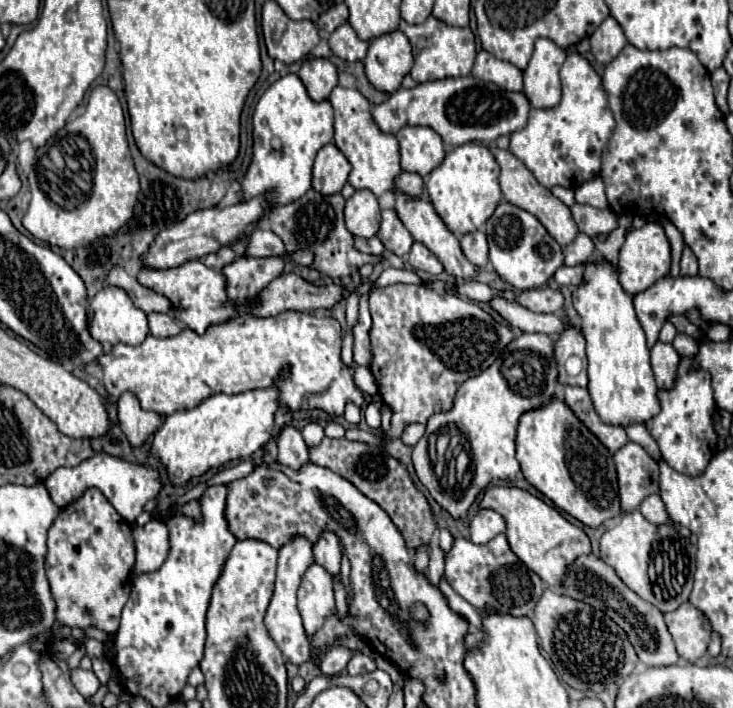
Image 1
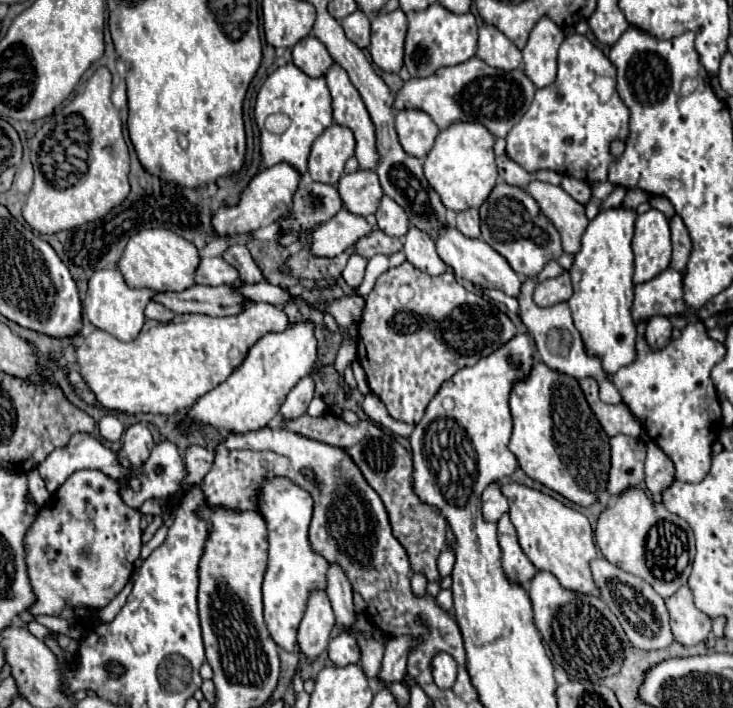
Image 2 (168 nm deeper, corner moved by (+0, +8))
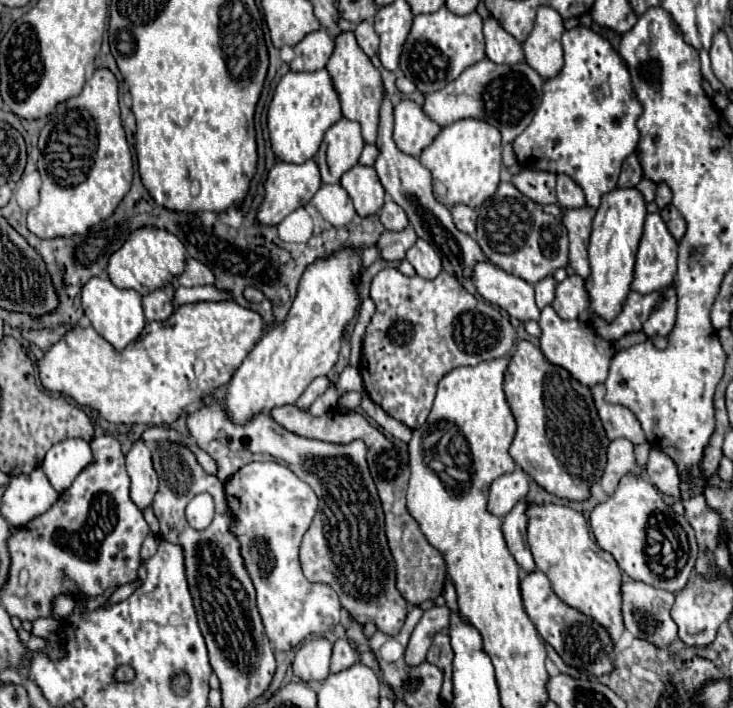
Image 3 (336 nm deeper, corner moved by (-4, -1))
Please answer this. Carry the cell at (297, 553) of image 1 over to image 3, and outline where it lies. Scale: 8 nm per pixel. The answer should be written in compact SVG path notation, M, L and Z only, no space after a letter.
M273 461L273 463L245 465L225 483L225 493L227 493L231 515L235 519L235 525L231 527L231 531L241 541L241 553L257 589L257 607L263 617L265 635L269 637L271 645L277 651L291 651L307 637L323 635L325 631L329 631L331 629L329 623L339 623L343 607L335 591L331 591L331 587L327 587L325 583L309 583L299 565L301 539L309 529L311 519L315 517L315 507L319 503L311 487L307 487L307 483L303 483L291 469Z

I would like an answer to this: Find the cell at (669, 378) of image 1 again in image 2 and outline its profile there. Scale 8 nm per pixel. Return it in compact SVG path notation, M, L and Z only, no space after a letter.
M651 316L645 328L645 338L651 348L663 348L671 342L673 324L669 316Z

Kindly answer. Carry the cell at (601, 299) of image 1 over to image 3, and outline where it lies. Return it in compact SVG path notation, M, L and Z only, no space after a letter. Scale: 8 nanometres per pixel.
M615 189L603 195L593 219L589 243L591 275L585 279L589 315L599 315L599 319L607 319L607 323L611 323L611 319L615 319L615 315L619 315L619 311L623 309L623 299L627 299L635 275L635 255L643 235L645 215L645 201L637 189Z

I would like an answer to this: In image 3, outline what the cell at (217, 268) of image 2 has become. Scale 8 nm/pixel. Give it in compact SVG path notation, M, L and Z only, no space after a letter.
M187 259L187 267L185 273L181 277L177 277L179 285L183 287L197 287L197 285L213 285L215 283L215 275L211 275L211 269L195 259Z

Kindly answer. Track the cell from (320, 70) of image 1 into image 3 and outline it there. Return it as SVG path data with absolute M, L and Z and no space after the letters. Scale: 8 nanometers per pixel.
M323 29L309 33L303 41L295 45L295 59L291 61L291 71L311 73L323 69L331 59L333 49L335 43Z

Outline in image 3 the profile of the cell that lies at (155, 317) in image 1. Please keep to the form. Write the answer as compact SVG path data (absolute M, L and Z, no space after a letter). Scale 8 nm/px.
M165 285L163 289L157 289L149 295L143 297L143 309L145 309L145 319L151 321L163 321L169 319L175 311L173 307L173 285Z

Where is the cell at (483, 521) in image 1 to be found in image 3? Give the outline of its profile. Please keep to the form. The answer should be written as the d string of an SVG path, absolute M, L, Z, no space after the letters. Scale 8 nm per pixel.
M517 467L513 473L501 475L499 479L493 481L487 509L497 517L505 517L515 507L515 503L525 499L527 491L529 491L529 477L523 473L521 467Z

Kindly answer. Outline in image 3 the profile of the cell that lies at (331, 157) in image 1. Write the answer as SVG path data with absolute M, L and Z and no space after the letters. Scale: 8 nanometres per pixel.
M343 117L329 127L315 157L315 163L321 171L321 181L327 185L337 183L345 171L357 165L363 147L365 143L361 139L359 123Z

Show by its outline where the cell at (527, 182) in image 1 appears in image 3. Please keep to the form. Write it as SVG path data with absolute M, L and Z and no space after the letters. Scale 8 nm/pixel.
M593 207L563 209L563 225L569 233L569 267L583 279L589 277L587 245L591 235L591 223L595 217Z

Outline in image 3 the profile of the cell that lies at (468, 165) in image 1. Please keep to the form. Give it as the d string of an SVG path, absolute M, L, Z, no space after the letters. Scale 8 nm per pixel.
M461 119L449 127L443 127L435 141L423 149L419 161L433 175L433 193L447 209L463 203L467 207L479 207L499 187L501 161L501 133L485 121Z

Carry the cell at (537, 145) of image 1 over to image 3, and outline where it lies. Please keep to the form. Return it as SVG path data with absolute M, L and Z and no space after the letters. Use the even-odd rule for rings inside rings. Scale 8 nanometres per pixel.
M575 27L563 33L561 43L565 51L565 65L555 79L545 81L541 107L535 113L531 125L513 141L513 151L517 155L519 165L527 169L569 175L583 189L587 197L587 205L597 209L601 205L601 197L617 187L617 177L619 177L623 161L635 153L637 141L639 141L639 129L635 123L639 115L643 113L643 109L631 89L629 71L623 59L619 57L619 53L613 51L609 41L605 41L601 35L597 35L595 31L587 27ZM603 79L607 79L611 85L611 97L595 99L593 87L601 83Z

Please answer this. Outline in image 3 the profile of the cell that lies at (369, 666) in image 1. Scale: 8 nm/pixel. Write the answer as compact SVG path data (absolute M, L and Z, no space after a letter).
M339 639L335 645L333 645L333 655L331 655L331 671L343 671L347 667L351 667L353 663L357 663L357 657L355 657L355 649L353 645L349 643L349 639Z

